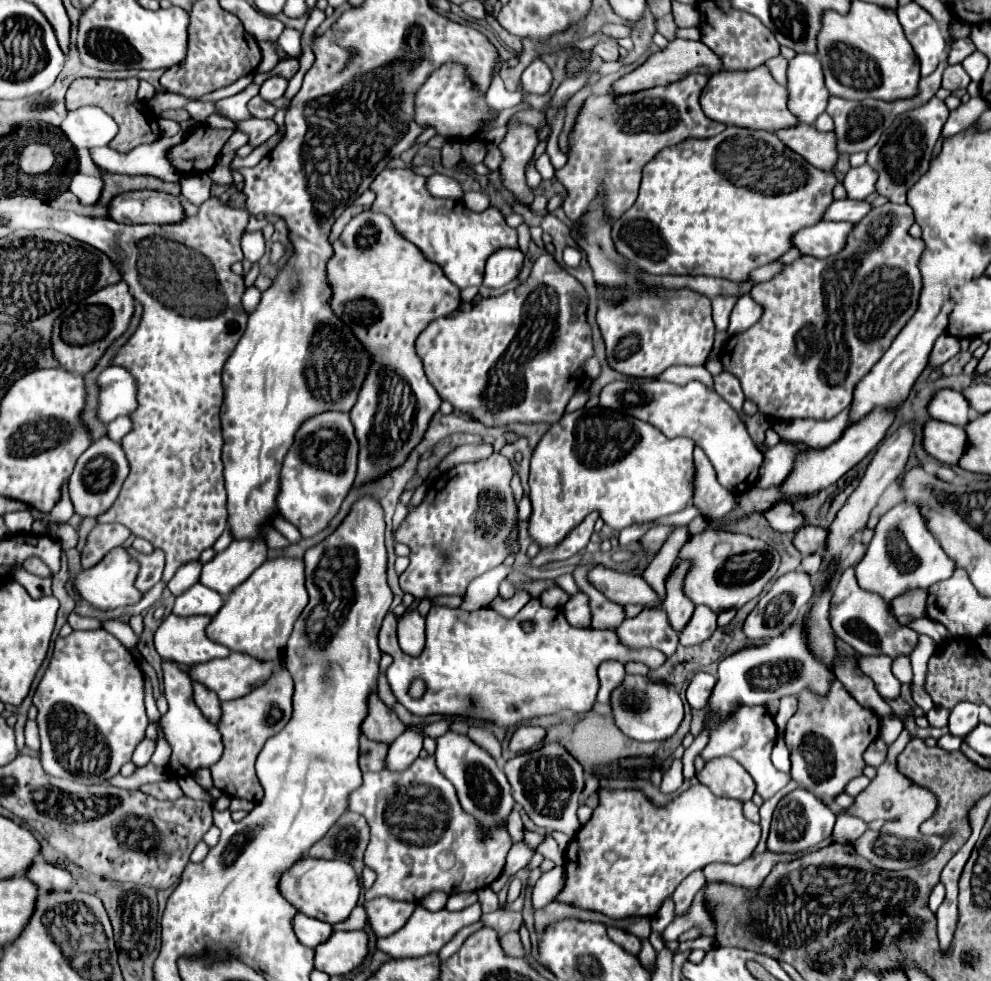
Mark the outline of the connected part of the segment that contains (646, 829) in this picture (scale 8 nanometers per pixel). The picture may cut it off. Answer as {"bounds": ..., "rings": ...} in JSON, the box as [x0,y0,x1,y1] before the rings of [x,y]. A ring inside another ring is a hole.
{"bounds":[556,784,760,918],"rings":[[[698,784],[682,792],[674,802],[656,808],[644,798],[640,790],[598,790],[600,804],[588,824],[584,824],[564,854],[566,886],[556,900],[594,908],[610,918],[624,916],[654,916],[666,896],[672,896],[676,886],[694,870],[710,862],[744,862],[760,840],[760,826],[752,824],[742,814],[742,802],[732,798],[718,798],[706,786]]]}

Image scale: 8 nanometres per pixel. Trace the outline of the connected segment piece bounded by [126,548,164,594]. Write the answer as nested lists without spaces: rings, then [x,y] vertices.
[[[126,548],[126,550],[140,564],[140,570],[136,574],[136,588],[142,594],[146,594],[156,582],[160,582],[164,570],[164,554],[160,550],[154,550],[152,554],[142,554],[134,548]]]

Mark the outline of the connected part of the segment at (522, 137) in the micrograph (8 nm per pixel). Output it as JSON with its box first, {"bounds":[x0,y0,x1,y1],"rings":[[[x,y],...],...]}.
{"bounds":[500,126,538,202],"rings":[[[516,126],[516,128],[508,128],[508,134],[504,138],[504,142],[500,144],[504,162],[502,162],[502,176],[504,176],[504,184],[524,202],[532,202],[532,194],[530,188],[526,184],[524,178],[524,168],[528,164],[528,160],[534,154],[534,148],[538,144],[536,138],[536,130],[532,130],[532,126]]]}

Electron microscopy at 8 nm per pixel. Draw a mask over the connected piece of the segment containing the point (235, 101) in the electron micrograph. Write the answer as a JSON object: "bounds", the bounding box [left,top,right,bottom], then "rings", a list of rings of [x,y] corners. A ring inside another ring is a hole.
{"bounds":[216,84,258,120],"rings":[[[250,84],[246,90],[238,92],[236,96],[230,96],[230,98],[222,98],[216,102],[216,112],[224,118],[230,118],[230,120],[244,120],[244,118],[250,118],[252,114],[246,110],[246,102],[258,94],[258,88],[256,84]]]}

